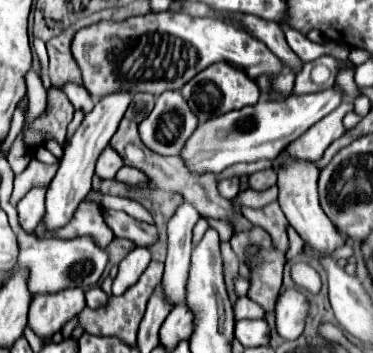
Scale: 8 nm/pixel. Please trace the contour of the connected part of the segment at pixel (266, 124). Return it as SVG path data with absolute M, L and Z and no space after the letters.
M332 86L328 90L314 92L314 94L288 96L284 102L260 100L254 106L226 112L222 116L210 118L204 124L198 124L198 126L216 126L216 140L212 142L210 136L206 140L206 136L202 136L204 130L198 128L196 134L190 136L190 140L186 142L186 148L182 150L182 158L186 166L198 174L202 172L218 174L224 168L238 162L256 162L262 158L274 160L290 142L300 138L310 126L314 126L334 108L338 108L342 100L344 100L344 90L340 86Z

